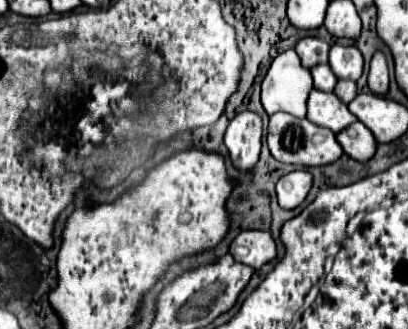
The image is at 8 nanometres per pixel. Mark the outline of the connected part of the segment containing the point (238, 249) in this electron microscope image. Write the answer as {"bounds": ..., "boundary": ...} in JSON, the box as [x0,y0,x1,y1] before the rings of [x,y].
{"bounds":[229,230,277,268],"boundary":[[[243,230],[239,232],[233,242],[229,244],[229,254],[251,268],[261,268],[263,264],[271,262],[277,254],[275,240],[265,230]]]}

